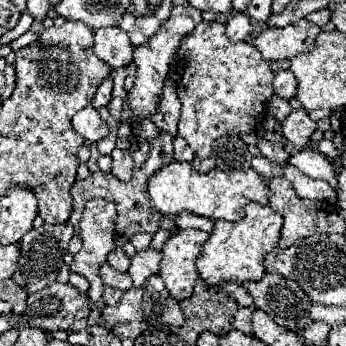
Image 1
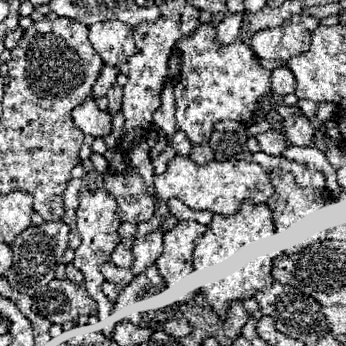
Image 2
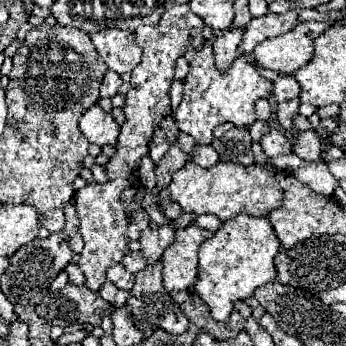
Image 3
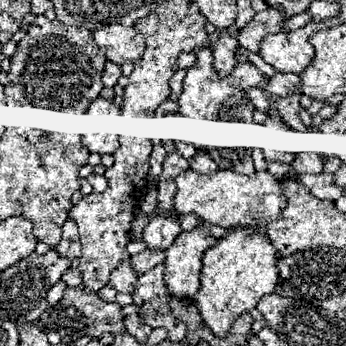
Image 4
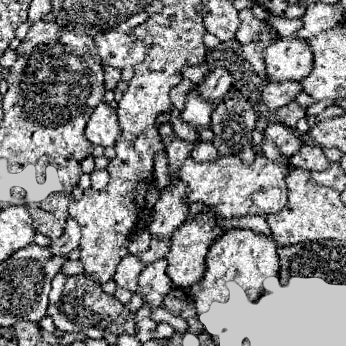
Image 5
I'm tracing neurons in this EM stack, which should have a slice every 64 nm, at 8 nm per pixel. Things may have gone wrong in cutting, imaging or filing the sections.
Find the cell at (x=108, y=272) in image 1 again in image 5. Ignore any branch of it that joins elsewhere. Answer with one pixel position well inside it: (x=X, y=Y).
(x=127, y=273)

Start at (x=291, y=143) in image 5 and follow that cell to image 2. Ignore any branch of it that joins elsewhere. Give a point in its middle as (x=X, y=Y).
(x=273, y=143)

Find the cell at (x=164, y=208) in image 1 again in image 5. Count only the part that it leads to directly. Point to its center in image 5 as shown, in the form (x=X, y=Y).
(x=230, y=189)

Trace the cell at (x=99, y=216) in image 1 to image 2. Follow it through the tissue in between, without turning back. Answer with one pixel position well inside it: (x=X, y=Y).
(x=98, y=225)

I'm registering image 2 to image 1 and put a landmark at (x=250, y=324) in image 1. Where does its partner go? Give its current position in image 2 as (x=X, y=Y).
(x=253, y=329)

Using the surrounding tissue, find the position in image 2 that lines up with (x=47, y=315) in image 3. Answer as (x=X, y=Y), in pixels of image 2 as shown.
(x=46, y=312)

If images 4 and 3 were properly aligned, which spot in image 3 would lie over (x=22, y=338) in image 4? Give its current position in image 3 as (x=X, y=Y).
(x=23, y=328)

